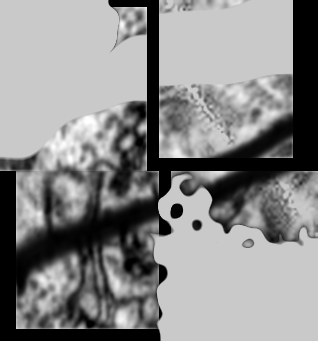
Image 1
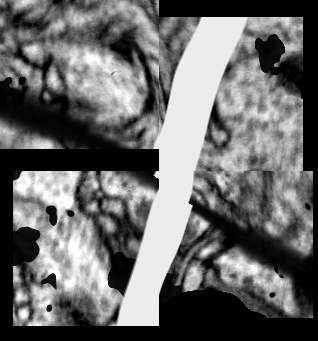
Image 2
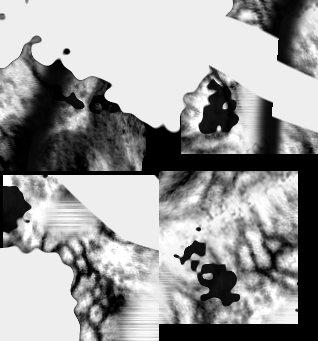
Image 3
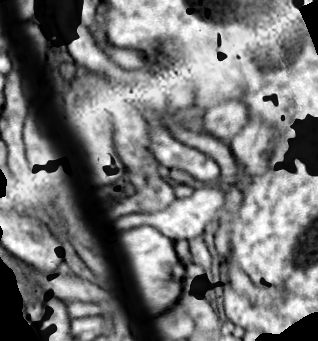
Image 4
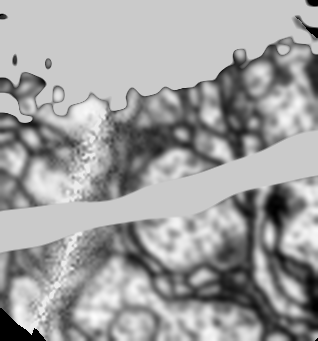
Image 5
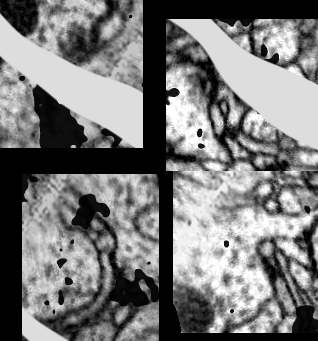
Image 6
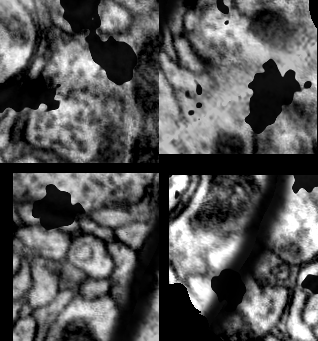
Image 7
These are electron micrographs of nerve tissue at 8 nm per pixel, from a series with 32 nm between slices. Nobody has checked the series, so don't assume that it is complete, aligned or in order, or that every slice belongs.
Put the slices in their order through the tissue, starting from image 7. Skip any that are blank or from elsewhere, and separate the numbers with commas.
7, 1, 2, 6, 5, 4, 3

